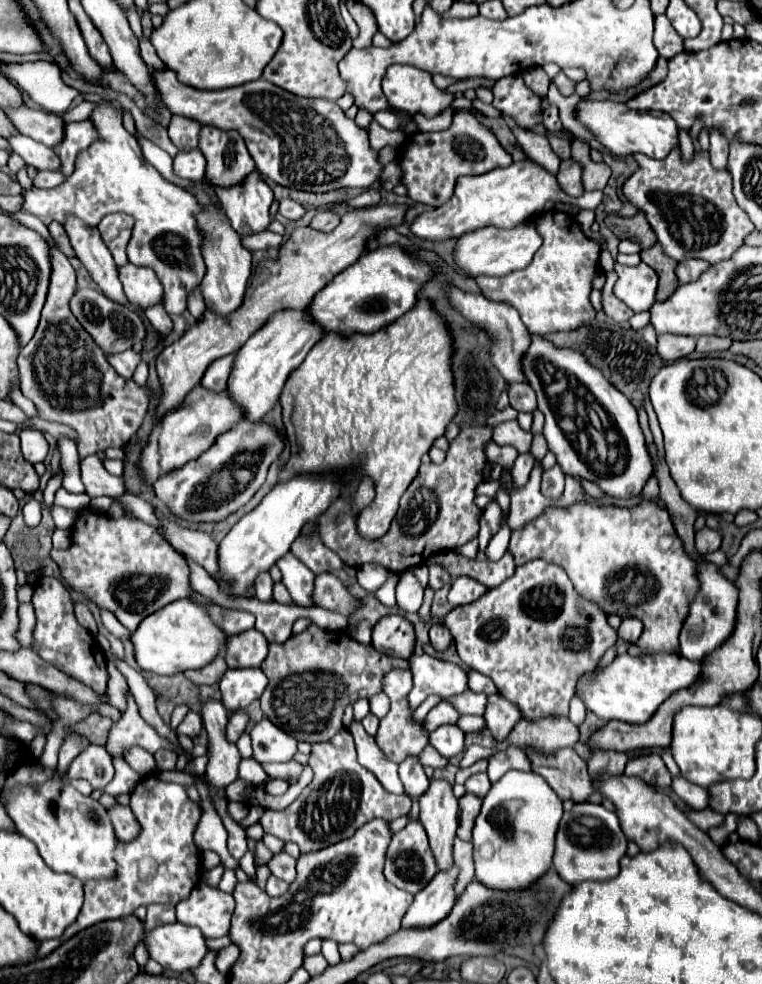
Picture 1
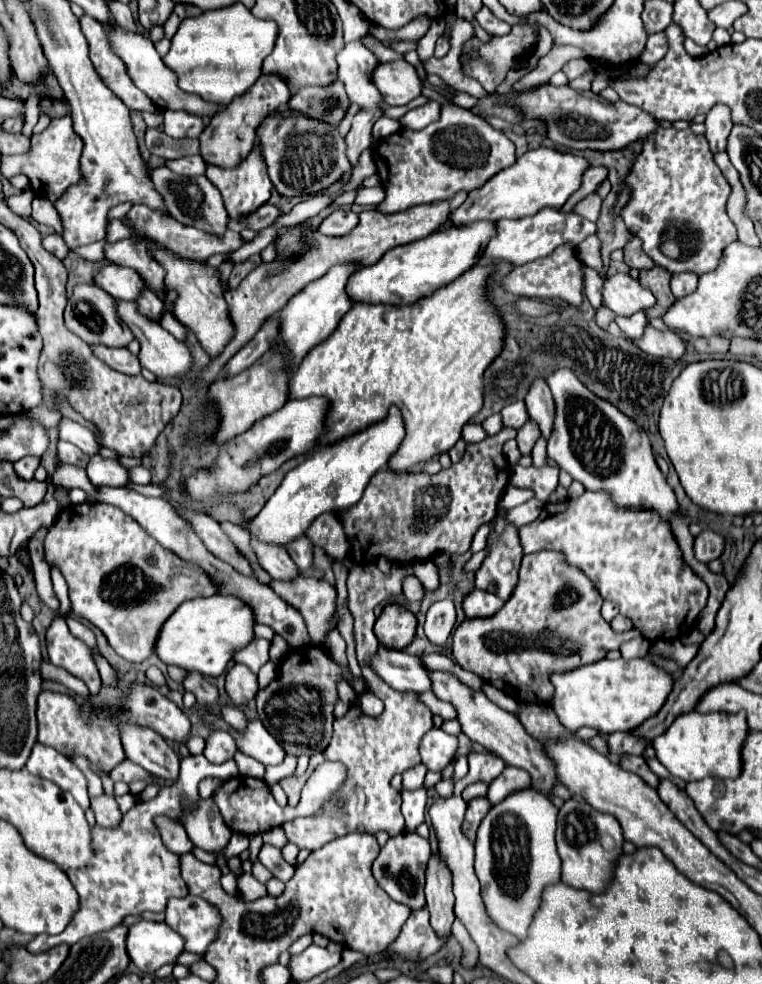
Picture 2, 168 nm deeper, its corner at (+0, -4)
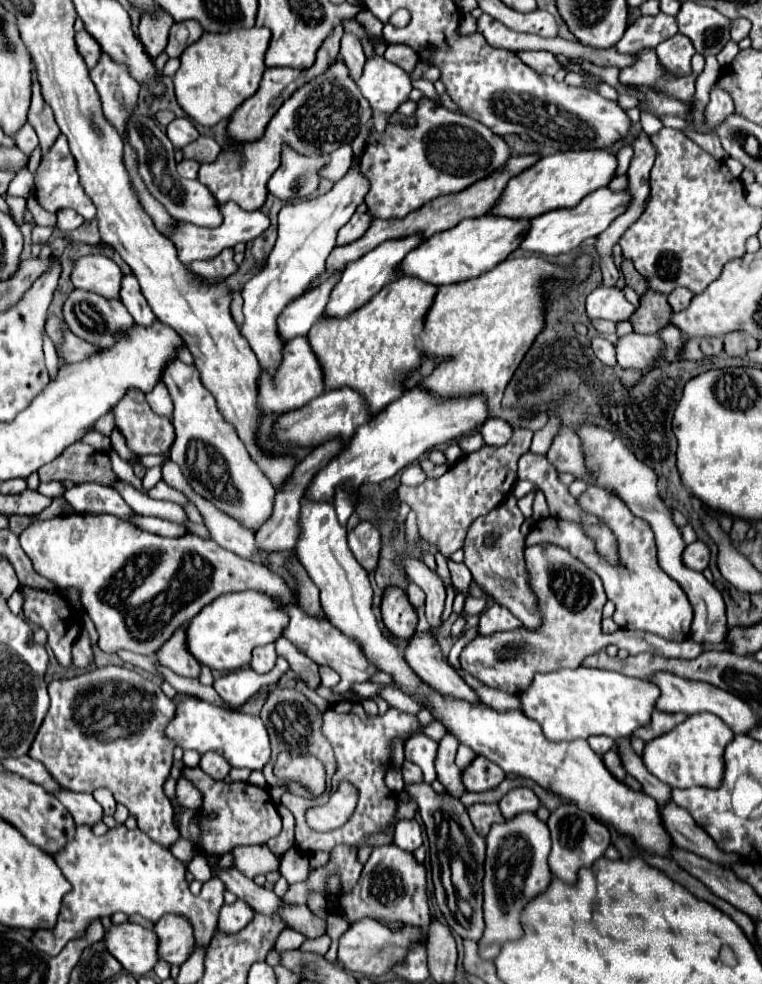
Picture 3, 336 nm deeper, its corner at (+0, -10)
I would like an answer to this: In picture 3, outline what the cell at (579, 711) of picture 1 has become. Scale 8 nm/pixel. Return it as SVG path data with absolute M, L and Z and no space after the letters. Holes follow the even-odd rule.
M594 736L594 738L588 738L588 744L596 754L602 756L604 752L608 752L614 746L614 740L606 738L606 736Z

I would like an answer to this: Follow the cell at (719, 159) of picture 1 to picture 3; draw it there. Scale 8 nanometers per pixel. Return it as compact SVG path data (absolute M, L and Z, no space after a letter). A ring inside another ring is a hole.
M714 84L710 90L710 102L706 106L708 124L716 126L718 122L722 122L722 118L730 116L730 112L734 112L734 102L732 102L730 94L726 90L722 90L718 84Z

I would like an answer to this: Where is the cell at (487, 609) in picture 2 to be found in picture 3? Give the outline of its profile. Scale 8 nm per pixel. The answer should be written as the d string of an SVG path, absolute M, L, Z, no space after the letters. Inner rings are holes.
M492 604L490 608L486 608L486 610L480 614L478 632L480 632L482 636L490 636L490 634L496 634L496 632L516 630L516 628L520 628L520 626L522 626L522 622L520 622L518 618L514 618L508 608L498 606L498 604Z

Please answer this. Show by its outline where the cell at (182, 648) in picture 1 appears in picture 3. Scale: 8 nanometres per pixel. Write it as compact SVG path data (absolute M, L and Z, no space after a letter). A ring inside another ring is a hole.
M258 590L224 594L204 606L198 616L188 624L188 650L198 658L200 664L210 666L218 672L232 672L244 666L250 666L252 650L256 646L266 646L276 642L282 636L282 630L288 624L288 612L282 602L272 602L268 594Z

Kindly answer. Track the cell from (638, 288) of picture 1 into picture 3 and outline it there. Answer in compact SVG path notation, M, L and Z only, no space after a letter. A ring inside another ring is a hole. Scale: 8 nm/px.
M596 288L586 298L586 312L590 318L604 318L612 322L628 320L634 314L634 306L624 298L622 290Z

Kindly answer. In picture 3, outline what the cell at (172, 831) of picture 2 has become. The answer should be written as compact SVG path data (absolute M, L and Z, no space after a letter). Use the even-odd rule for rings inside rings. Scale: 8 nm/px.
M112 664L94 668L92 672L76 678L52 680L48 684L48 694L50 710L28 750L28 756L42 762L50 776L66 790L92 794L96 788L108 788L116 802L126 806L130 816L136 818L142 832L166 848L174 844L180 834L172 824L174 808L162 790L172 768L174 750L174 744L168 738L162 738L162 728L166 728L166 722L174 718L174 702L160 690L158 684L146 680L142 674L126 666ZM106 680L110 680L110 686L100 686Z

